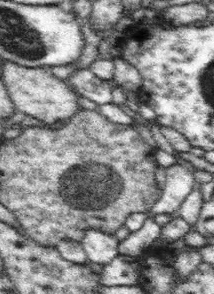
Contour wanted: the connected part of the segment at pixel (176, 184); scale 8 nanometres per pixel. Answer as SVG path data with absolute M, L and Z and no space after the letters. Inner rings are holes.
M180 164L168 166L165 172L166 183L164 183L159 200L146 213L147 219L156 213L172 214L178 211L182 202L197 185L194 174Z

